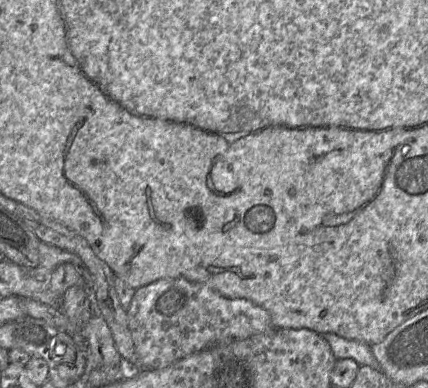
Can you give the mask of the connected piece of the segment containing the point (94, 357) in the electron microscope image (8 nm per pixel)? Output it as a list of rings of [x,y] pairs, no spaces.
[[[94,314],[85,328],[85,338],[89,344],[87,370],[100,367],[114,367],[122,362],[111,330],[100,314]]]

